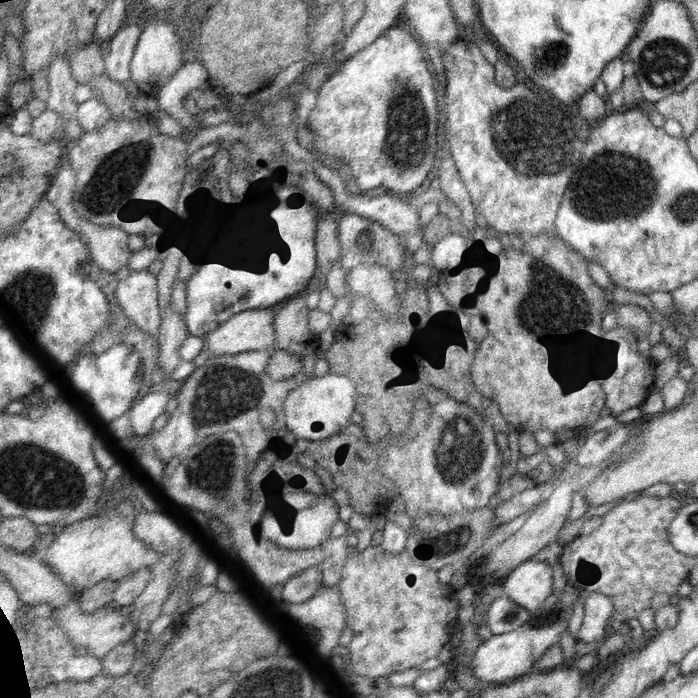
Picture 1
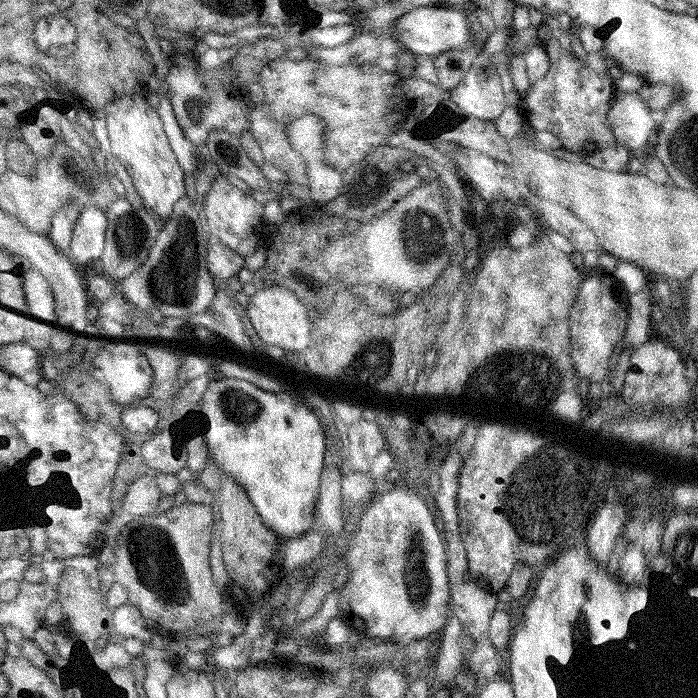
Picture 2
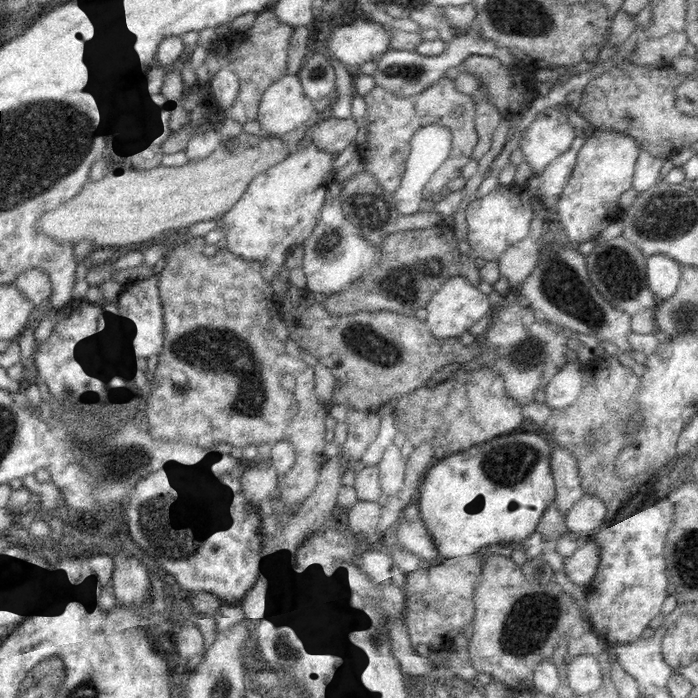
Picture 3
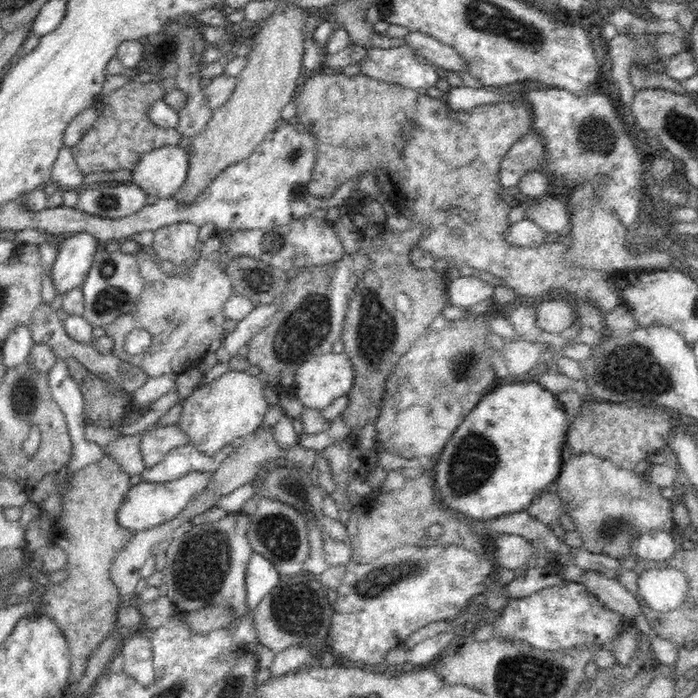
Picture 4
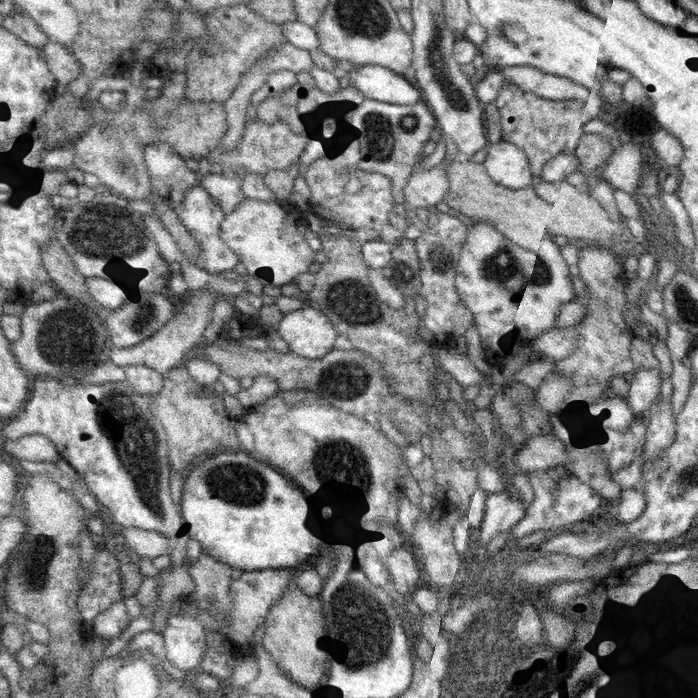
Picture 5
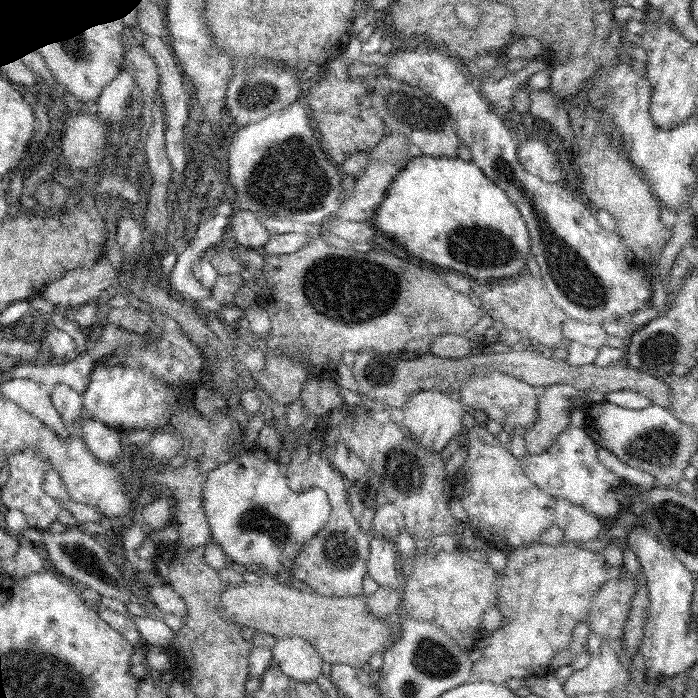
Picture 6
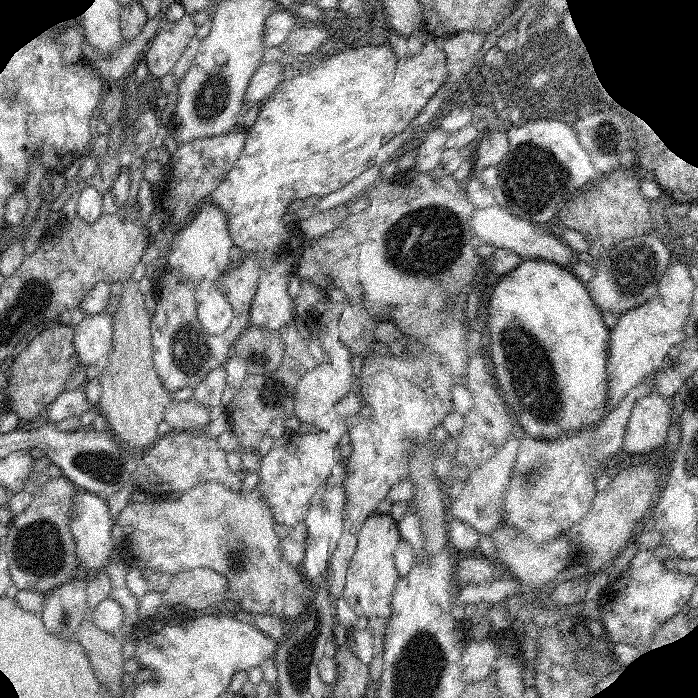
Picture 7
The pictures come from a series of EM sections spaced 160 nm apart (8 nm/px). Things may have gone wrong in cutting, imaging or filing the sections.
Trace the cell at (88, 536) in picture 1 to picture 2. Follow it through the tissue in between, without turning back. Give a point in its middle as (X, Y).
(70, 174)

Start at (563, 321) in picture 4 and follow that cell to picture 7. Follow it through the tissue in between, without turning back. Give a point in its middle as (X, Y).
(493, 149)

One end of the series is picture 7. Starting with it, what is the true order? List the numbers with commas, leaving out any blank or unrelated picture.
7, 6, 5, 4, 3, 2, 1

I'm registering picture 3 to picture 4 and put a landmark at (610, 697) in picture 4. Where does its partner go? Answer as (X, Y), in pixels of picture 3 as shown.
(694, 644)

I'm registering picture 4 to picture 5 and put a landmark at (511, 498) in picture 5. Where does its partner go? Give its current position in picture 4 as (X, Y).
(533, 203)

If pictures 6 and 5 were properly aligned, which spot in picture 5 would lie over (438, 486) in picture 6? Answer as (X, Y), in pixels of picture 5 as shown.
(324, 269)

